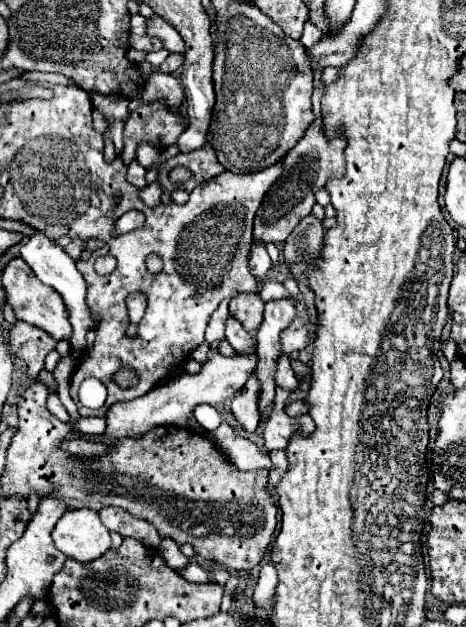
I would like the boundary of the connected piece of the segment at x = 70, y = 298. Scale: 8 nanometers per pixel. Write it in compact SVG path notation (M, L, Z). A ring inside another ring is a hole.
M37 232L33 238L29 238L23 248L21 248L21 258L29 264L29 268L35 272L35 276L51 286L53 290L57 290L69 310L69 322L73 326L73 336L71 336L71 350L81 354L83 352L83 344L85 344L85 334L89 330L95 330L97 328L97 322L99 322L99 316L93 314L87 306L87 300L85 300L85 294L87 294L87 286L85 286L85 278L83 274L77 270L75 262L65 254L65 250L61 246L55 246L53 240L49 240L45 234Z

